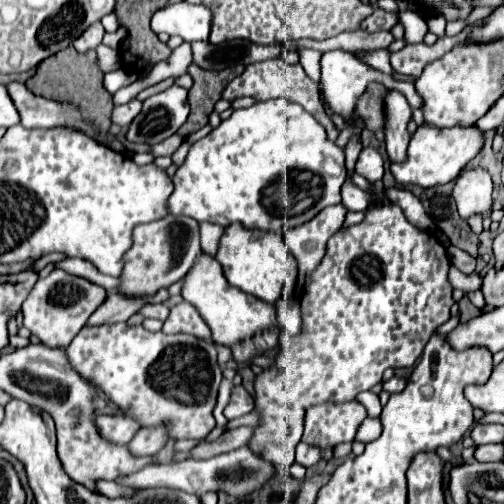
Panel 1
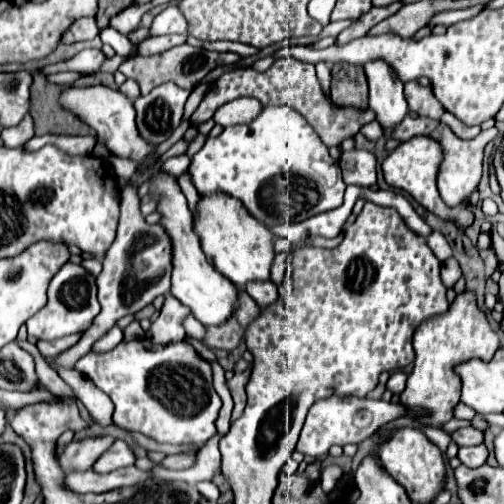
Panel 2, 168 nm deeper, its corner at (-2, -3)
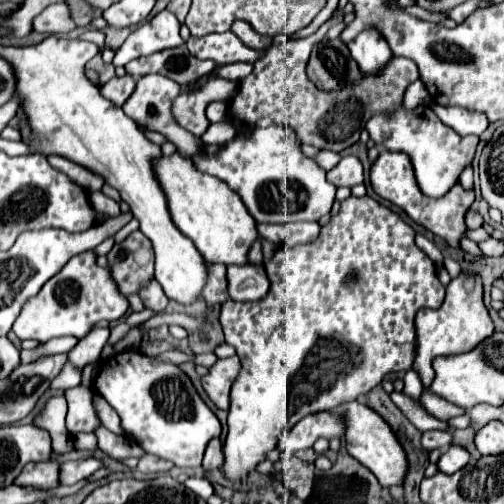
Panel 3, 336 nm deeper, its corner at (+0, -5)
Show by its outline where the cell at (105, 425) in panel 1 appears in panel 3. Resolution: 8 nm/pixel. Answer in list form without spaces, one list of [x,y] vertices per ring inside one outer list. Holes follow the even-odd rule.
[[[56,461],[28,463],[28,465],[24,465],[24,471],[14,481],[16,481],[16,485],[34,487],[34,489],[56,487],[58,485],[58,463]]]

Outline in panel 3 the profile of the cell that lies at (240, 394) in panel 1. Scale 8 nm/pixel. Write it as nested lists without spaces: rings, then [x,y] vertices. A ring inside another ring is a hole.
[[[228,357],[228,359],[218,359],[202,377],[202,387],[218,409],[228,409],[230,387],[238,377],[238,371],[240,371],[240,359]]]

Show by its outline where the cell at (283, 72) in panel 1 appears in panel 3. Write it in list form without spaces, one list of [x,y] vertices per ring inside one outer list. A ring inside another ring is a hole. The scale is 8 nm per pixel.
[[[340,15],[330,19],[306,39],[290,39],[284,45],[272,45],[266,55],[254,63],[254,71],[240,81],[240,89],[230,101],[232,119],[242,127],[268,127],[272,123],[282,123],[298,135],[300,143],[340,153],[360,139],[368,117],[380,111],[396,111],[408,85],[420,77],[416,63],[406,57],[392,57],[378,73],[362,75],[362,79],[352,85],[334,91],[322,91],[308,81],[308,53],[312,51],[312,45],[320,41],[320,37],[324,37],[338,21],[342,21]]]

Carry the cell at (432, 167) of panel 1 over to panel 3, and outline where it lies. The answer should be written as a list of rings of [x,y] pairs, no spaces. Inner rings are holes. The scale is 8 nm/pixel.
[[[380,151],[378,159],[374,161],[372,169],[370,169],[370,183],[372,189],[378,197],[390,201],[392,205],[400,207],[414,223],[422,225],[424,229],[432,231],[434,235],[442,237],[450,247],[458,247],[460,239],[466,233],[466,223],[464,223],[464,215],[469,210],[475,199],[473,190],[465,190],[459,182],[454,185],[451,190],[443,197],[434,199],[426,197],[420,187],[416,185],[414,173],[412,173],[412,163],[408,161],[408,157],[404,157],[404,153],[386,153]]]

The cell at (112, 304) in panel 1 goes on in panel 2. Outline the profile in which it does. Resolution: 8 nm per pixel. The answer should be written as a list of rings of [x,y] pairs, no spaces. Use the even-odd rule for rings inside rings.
[[[74,333],[74,335],[70,335],[70,337],[66,337],[66,339],[58,339],[58,341],[54,341],[54,343],[50,343],[50,341],[38,341],[38,351],[44,355],[44,357],[58,357],[62,351],[66,351],[70,345],[76,345],[78,341],[80,341],[80,337],[82,337],[82,333]]]

